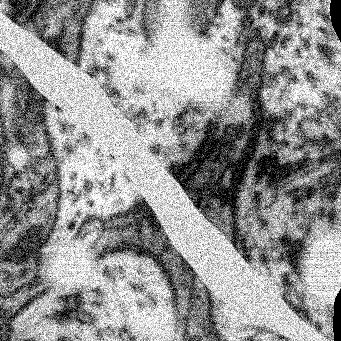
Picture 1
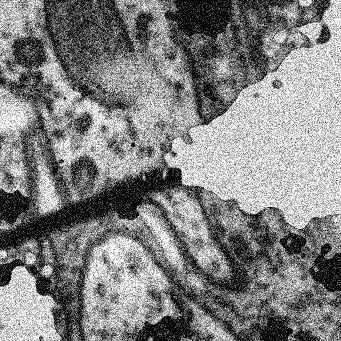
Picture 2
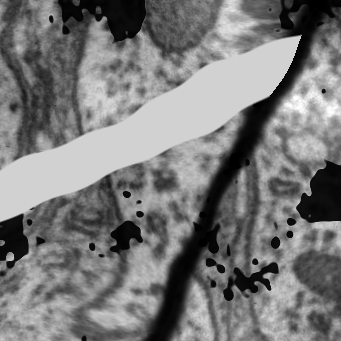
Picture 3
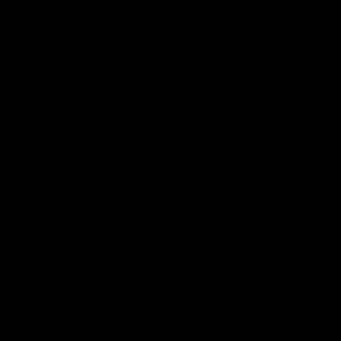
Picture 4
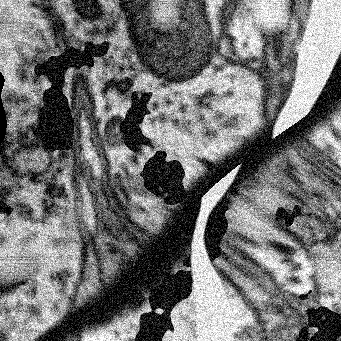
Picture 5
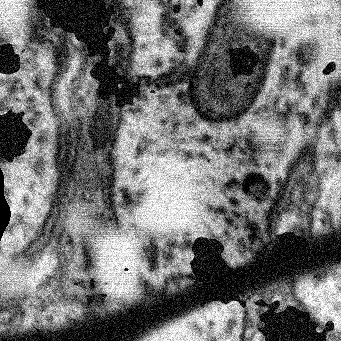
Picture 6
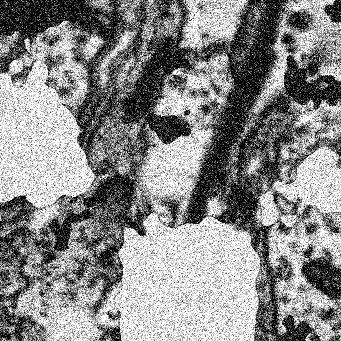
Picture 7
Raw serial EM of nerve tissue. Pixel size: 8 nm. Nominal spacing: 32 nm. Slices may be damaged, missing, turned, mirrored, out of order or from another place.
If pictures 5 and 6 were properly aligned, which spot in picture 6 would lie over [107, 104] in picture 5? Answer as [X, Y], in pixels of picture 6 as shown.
[270, 164]

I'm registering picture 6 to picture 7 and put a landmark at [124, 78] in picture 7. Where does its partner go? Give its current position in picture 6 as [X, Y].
[81, 103]

